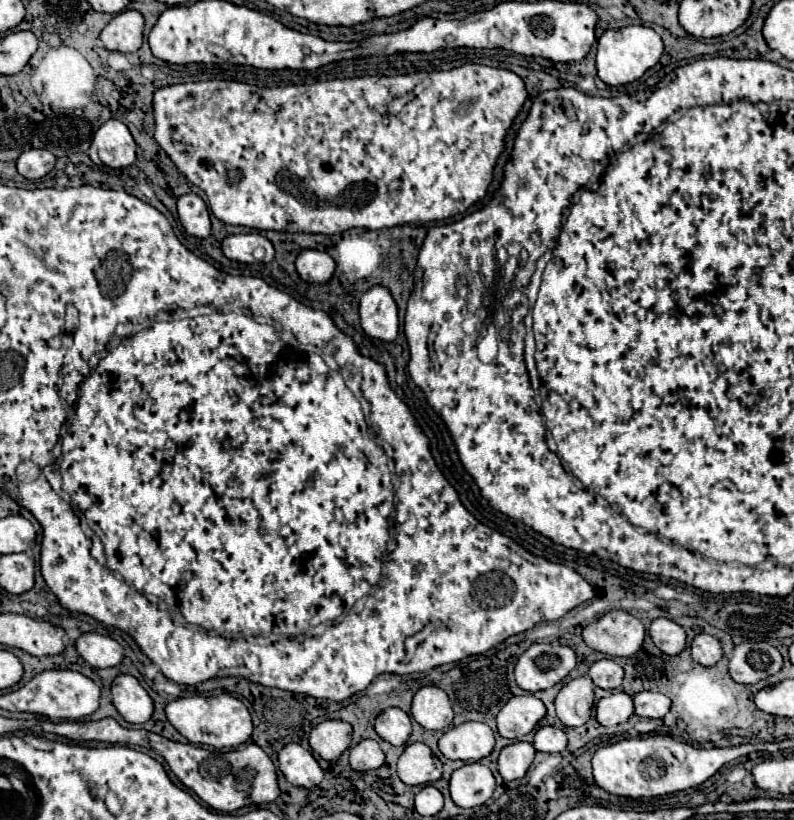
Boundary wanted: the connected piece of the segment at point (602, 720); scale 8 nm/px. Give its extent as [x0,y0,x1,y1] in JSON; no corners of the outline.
[595,692,635,726]

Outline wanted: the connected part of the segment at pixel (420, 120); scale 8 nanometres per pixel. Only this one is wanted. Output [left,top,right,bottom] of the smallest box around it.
[153,64,527,234]

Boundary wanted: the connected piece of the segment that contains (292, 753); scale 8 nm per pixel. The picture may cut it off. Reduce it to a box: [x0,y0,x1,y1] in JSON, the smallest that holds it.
[279,744,323,788]

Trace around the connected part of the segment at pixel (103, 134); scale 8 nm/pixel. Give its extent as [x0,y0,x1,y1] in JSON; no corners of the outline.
[89,120,135,168]

